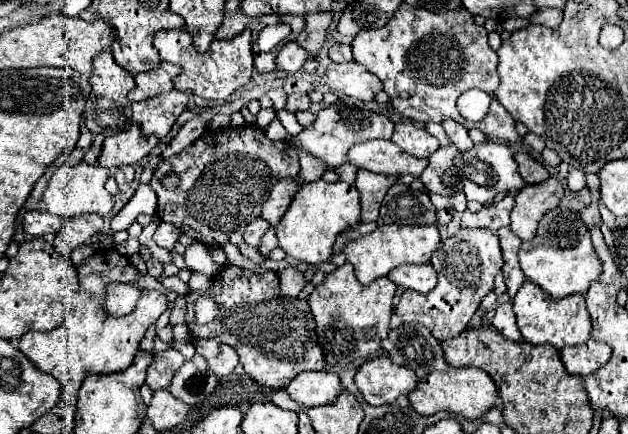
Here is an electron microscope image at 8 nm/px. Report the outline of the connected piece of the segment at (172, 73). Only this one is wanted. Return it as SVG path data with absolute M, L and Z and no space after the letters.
M162 61L158 69L152 69L148 73L136 73L136 89L132 93L128 93L128 99L134 101L144 101L144 99L152 99L160 93L166 93L170 89L174 89L172 79L180 73L180 65L172 65Z

